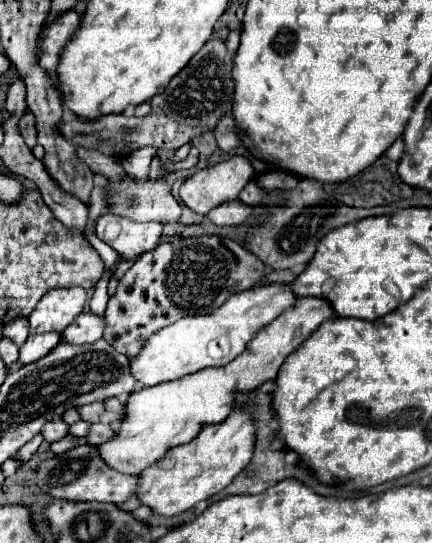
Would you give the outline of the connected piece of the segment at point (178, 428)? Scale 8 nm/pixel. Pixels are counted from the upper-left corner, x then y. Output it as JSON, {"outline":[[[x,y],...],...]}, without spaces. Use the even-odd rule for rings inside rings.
{"outline":[[[300,298],[298,304],[264,330],[260,330],[246,346],[244,354],[234,358],[230,364],[220,368],[204,368],[180,380],[164,382],[152,388],[142,388],[130,394],[126,400],[126,418],[116,436],[100,444],[100,456],[108,466],[124,474],[140,474],[144,468],[152,466],[164,458],[164,454],[178,446],[190,442],[202,428],[202,424],[216,424],[228,416],[236,390],[254,390],[260,384],[274,380],[284,360],[326,320],[334,318],[334,310],[328,300],[322,298]]]}

